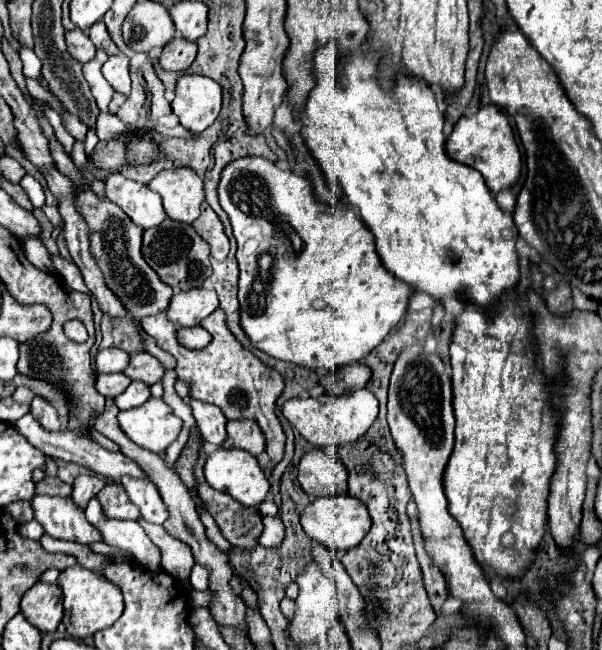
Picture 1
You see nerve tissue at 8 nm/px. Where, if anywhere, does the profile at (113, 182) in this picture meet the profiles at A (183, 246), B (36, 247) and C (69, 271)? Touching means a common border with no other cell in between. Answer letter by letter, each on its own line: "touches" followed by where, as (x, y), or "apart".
A: touches (155, 226)
B: apart
C: apart

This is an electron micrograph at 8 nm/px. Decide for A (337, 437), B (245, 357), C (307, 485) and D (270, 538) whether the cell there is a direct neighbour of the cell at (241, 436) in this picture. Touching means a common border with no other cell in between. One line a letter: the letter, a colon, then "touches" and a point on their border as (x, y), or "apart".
A: apart
B: touches (257, 423)
C: apart
D: apart

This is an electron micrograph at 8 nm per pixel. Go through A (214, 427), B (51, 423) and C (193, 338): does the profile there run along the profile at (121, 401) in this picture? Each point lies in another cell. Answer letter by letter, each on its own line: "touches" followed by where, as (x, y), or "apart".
A: apart
B: apart
C: apart

